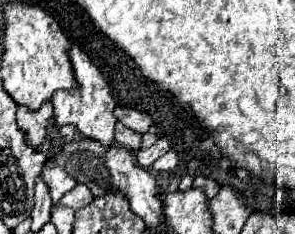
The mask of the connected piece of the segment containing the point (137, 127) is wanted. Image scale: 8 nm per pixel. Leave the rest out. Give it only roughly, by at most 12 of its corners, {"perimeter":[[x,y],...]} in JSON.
{"perimeter":[[116,107],[114,115],[126,127],[148,133],[150,115],[130,107]]}

